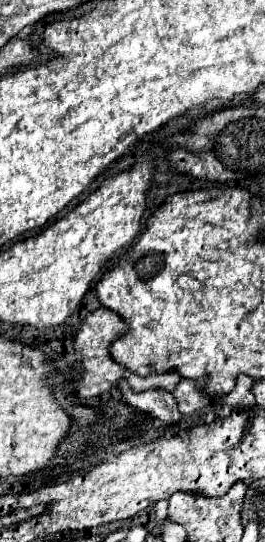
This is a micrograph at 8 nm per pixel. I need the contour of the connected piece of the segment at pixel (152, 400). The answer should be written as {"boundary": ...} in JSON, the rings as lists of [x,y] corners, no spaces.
{"boundary":[[[123,383],[123,387],[119,387],[121,393],[123,393],[123,399],[125,403],[129,403],[131,407],[139,409],[139,411],[145,411],[145,413],[151,413],[153,417],[161,419],[163,423],[167,425],[173,425],[173,423],[179,423],[183,413],[179,411],[177,403],[175,403],[175,397],[167,391],[145,391],[145,393],[135,393],[131,391],[131,387],[127,387],[127,383]]]}

